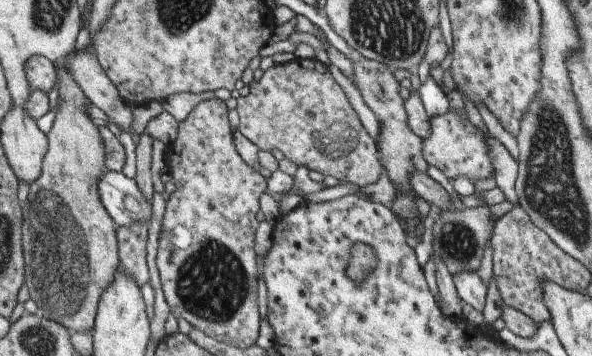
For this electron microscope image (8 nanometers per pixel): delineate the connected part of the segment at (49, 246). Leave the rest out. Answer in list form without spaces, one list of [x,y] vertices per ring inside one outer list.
[[[76,51],[62,57],[56,64],[55,77],[59,97],[56,117],[47,133],[48,149],[42,162],[40,177],[29,185],[29,199],[22,208],[22,256],[24,258],[24,284],[28,286],[30,298],[35,301],[37,315],[50,317],[64,325],[69,333],[86,333],[95,326],[97,307],[104,289],[114,281],[119,265],[118,241],[114,220],[102,205],[98,193],[98,181],[108,171],[106,149],[98,127],[88,115],[90,101],[78,87],[74,77],[68,73],[68,61]]]

